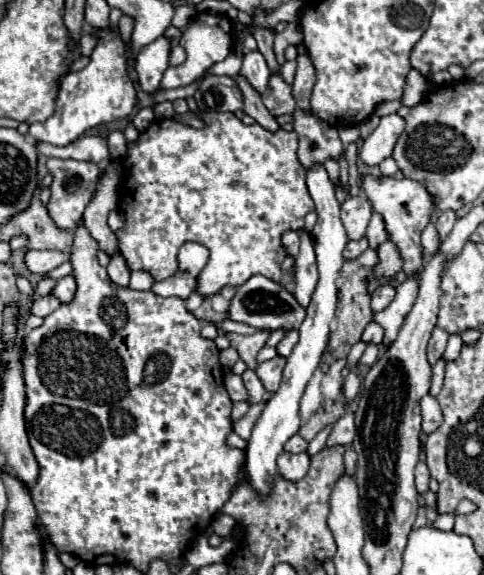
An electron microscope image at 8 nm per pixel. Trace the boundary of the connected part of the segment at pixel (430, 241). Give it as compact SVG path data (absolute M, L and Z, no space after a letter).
M429 223L421 235L421 244L424 257L432 257L440 246L436 227L433 223Z

